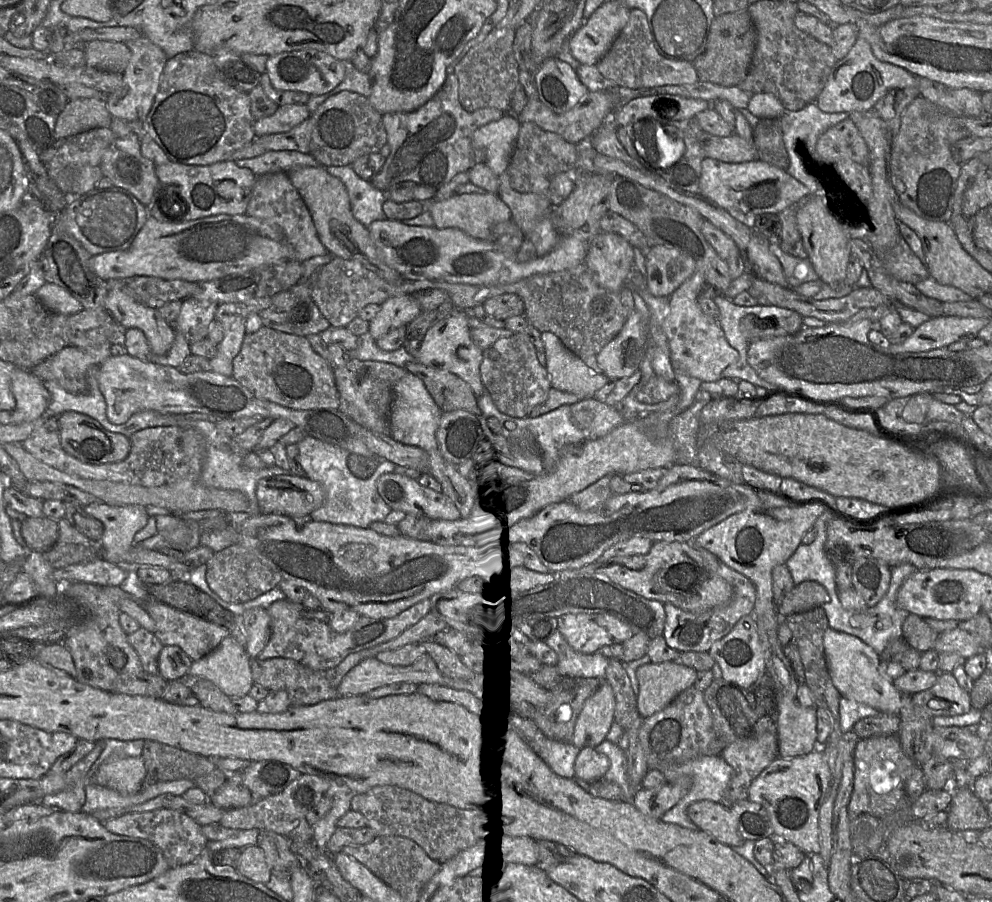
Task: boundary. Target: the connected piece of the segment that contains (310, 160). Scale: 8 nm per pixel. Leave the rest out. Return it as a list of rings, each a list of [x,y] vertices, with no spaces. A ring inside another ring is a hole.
[[[293,150],[267,151],[253,158],[239,159],[235,163],[239,167],[249,168],[256,176],[280,171],[288,173],[291,169],[300,166],[320,166],[310,153]]]

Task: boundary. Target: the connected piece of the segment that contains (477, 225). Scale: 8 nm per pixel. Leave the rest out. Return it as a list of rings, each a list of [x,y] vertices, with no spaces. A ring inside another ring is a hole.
[[[464,193],[446,200],[429,201],[424,204],[426,210],[432,215],[434,227],[438,229],[458,228],[469,236],[481,240],[487,240],[490,237],[492,228],[496,224],[512,219],[510,209],[497,193]]]

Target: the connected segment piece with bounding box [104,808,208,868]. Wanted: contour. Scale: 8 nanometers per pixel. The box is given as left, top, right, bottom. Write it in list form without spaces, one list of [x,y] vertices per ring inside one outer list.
[[[166,808],[127,813],[107,820],[104,826],[113,834],[150,841],[162,851],[171,868],[192,863],[205,850],[208,842],[201,825],[184,813]]]

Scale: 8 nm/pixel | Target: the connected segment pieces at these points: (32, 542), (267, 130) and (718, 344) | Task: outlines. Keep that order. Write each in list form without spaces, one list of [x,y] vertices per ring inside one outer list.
[[[27,517],[21,522],[21,533],[29,550],[45,553],[58,540],[58,521],[47,517]]]
[[[289,104],[279,106],[270,116],[258,119],[254,124],[255,138],[288,132],[300,125],[311,115],[306,104]]]
[[[696,270],[672,293],[669,297],[669,310],[662,329],[668,339],[674,370],[682,371],[702,382],[712,382],[722,378],[722,371],[736,363],[739,354],[728,343],[719,322],[706,315],[698,306],[697,298],[705,284],[704,274]]]

